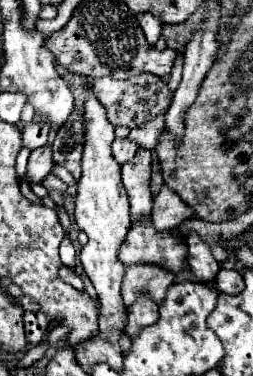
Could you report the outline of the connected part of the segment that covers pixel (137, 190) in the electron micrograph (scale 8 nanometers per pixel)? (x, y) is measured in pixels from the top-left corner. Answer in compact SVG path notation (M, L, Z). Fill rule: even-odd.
M140 149L136 157L122 165L122 183L128 193L130 201L130 215L132 223L136 219L144 219L152 207L152 193L150 193L150 157L152 151Z

